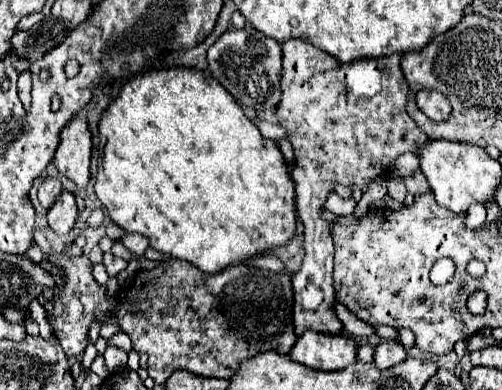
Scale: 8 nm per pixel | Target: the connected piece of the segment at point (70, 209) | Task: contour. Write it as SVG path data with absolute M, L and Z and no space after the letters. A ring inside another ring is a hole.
M67 190L61 192L61 196L57 198L57 202L49 208L47 212L47 222L49 228L57 234L67 234L73 230L75 222L77 222L77 202L75 196Z

